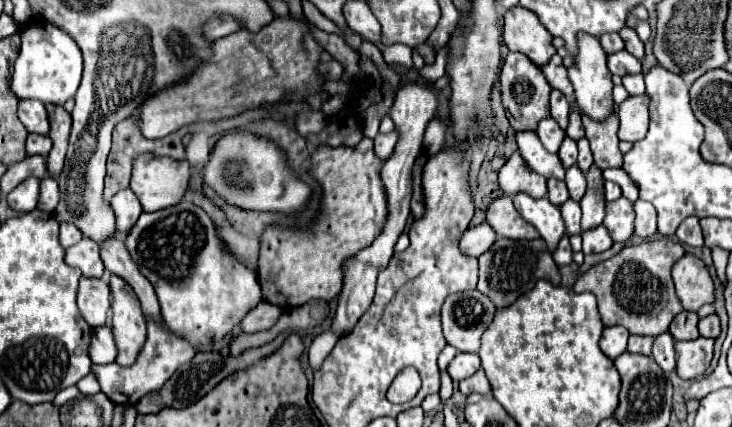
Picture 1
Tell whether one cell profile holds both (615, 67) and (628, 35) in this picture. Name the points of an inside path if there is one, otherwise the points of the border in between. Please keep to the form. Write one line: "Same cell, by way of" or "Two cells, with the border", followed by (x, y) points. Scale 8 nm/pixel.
Two cells, with the border (624, 48), (629, 53), (631, 53), (631, 55), (634, 55), (637, 59), (641, 60)

